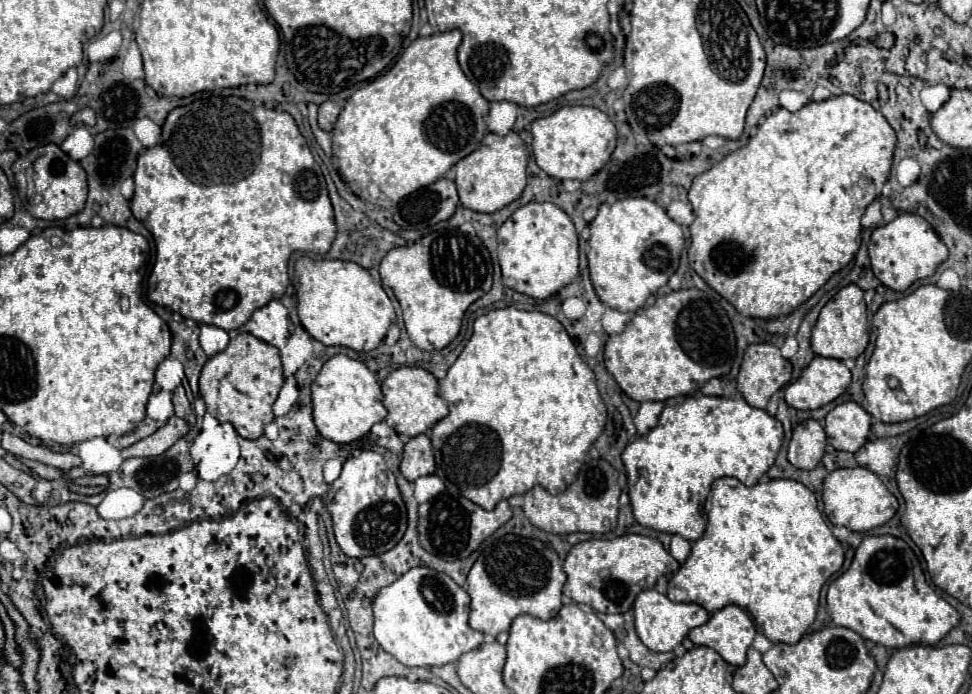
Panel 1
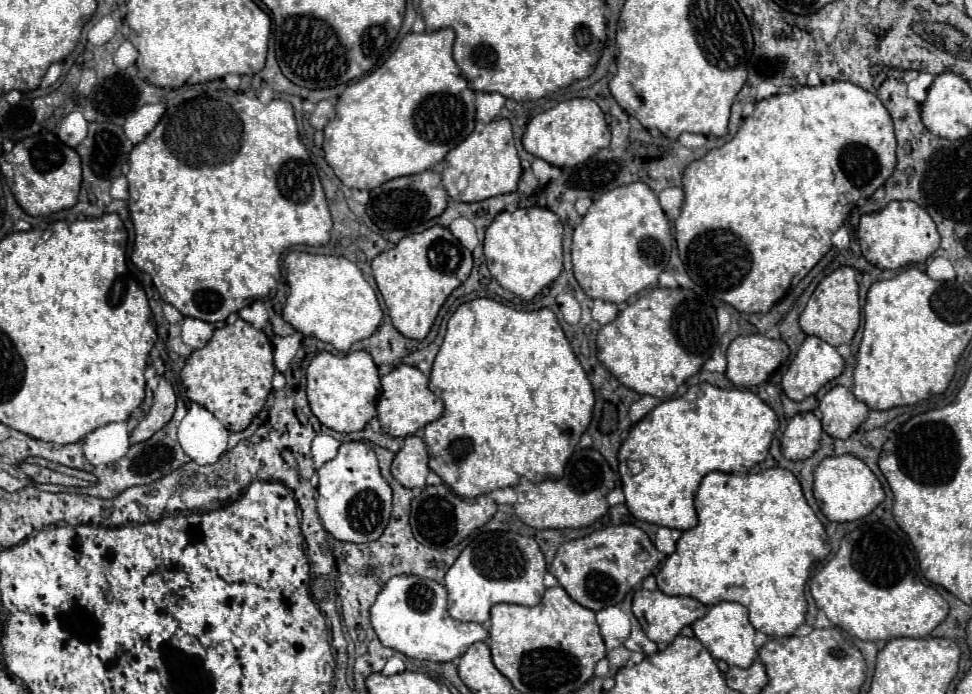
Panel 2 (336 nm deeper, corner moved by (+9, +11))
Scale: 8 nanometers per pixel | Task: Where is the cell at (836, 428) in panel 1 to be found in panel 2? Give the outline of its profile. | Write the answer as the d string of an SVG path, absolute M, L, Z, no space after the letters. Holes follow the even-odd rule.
M834 386L822 400L822 428L832 438L848 438L868 416L868 406L854 398L844 386Z

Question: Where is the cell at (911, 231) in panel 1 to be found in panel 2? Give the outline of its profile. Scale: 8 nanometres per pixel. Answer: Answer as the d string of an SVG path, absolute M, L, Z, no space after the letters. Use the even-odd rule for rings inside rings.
M890 202L878 212L864 214L858 226L858 240L864 258L874 266L888 270L926 262L926 258L940 246L940 234L934 220L914 202Z

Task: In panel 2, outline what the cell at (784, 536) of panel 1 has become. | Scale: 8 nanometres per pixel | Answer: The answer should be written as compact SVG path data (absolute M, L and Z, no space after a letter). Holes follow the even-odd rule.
M768 468L760 474L710 472L700 482L694 506L698 524L682 532L674 554L660 566L656 576L658 588L668 596L692 596L706 606L722 600L738 602L748 608L750 622L756 630L772 638L790 636L806 618L804 586L810 578L810 568L830 552L824 526L808 506L798 478L784 468Z

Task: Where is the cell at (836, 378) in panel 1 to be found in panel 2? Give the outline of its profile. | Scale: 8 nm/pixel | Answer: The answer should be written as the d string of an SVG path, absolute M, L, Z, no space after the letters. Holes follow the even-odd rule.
M808 336L782 378L782 390L790 400L804 400L842 372L844 360L836 348L816 336Z

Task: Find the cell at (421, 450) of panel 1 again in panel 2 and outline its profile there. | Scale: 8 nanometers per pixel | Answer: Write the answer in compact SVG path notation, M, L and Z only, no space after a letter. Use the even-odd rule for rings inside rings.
M416 434L404 438L404 446L392 462L392 476L406 488L424 488L428 476L428 450Z

